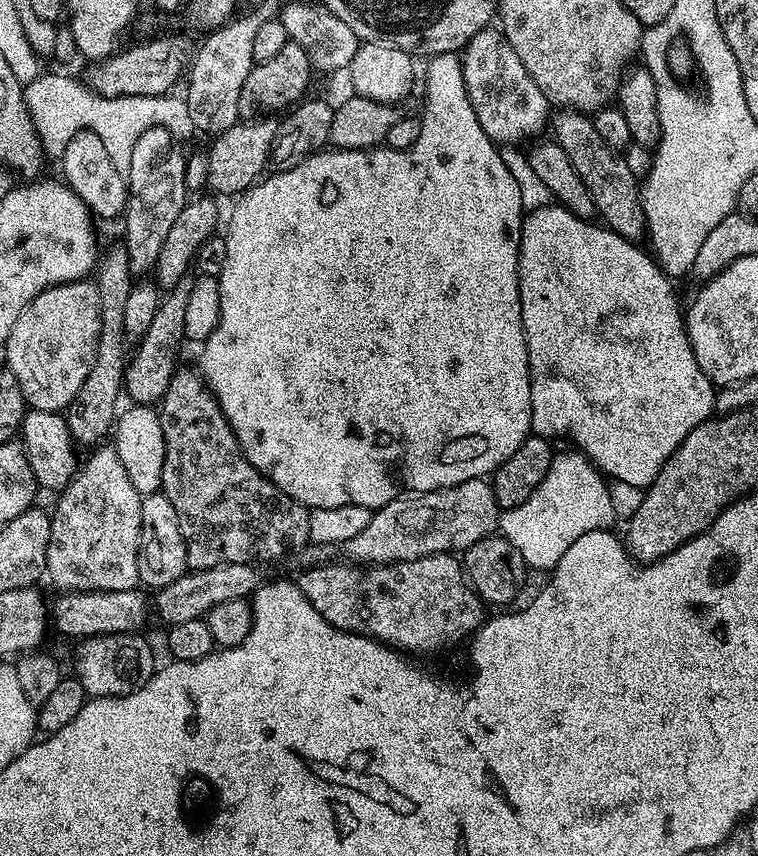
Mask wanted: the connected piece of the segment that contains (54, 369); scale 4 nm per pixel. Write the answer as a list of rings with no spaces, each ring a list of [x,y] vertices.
[[[91,279],[71,280],[68,284],[56,284],[39,292],[26,306],[26,310],[18,314],[18,322],[14,322],[6,345],[8,351],[6,368],[14,374],[14,378],[18,378],[18,386],[24,395],[25,405],[29,409],[63,413],[78,394],[78,390],[82,390],[82,382],[86,382],[86,374],[90,374],[90,366],[96,357],[99,341],[100,299],[95,283]]]

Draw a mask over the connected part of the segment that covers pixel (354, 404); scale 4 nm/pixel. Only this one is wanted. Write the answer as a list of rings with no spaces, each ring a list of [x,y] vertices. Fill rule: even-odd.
[[[447,52],[447,53],[446,53],[446,54],[442,54],[442,55],[441,55],[441,56],[434,56],[434,57],[431,57],[431,59],[429,59],[429,60],[428,60],[428,61],[427,61],[427,64],[428,64],[428,77],[426,77],[426,78],[425,78],[425,80],[424,80],[424,116],[423,116],[423,115],[422,115],[422,119],[421,119],[421,120],[420,120],[420,125],[421,125],[421,126],[422,126],[422,134],[418,134],[418,142],[414,142],[414,146],[413,146],[413,147],[412,147],[412,148],[407,148],[407,149],[406,149],[406,150],[394,150],[394,149],[393,149],[393,148],[389,148],[389,147],[387,147],[387,146],[381,146],[381,147],[379,147],[379,148],[369,148],[369,149],[368,149],[368,150],[321,150],[321,151],[318,151],[318,152],[315,152],[315,154],[313,154],[313,155],[312,155],[312,156],[307,156],[307,158],[306,158],[306,159],[304,159],[304,161],[302,161],[302,162],[301,162],[301,164],[299,164],[299,165],[298,165],[298,166],[294,166],[294,167],[293,167],[293,168],[291,168],[291,169],[290,169],[290,170],[286,170],[286,171],[285,171],[285,172],[278,172],[278,171],[273,171],[273,172],[272,172],[272,173],[271,173],[271,174],[268,174],[268,175],[265,175],[265,176],[264,176],[264,177],[263,177],[263,179],[261,179],[261,180],[260,180],[260,181],[259,181],[259,182],[257,182],[257,183],[255,183],[255,184],[253,184],[253,185],[252,185],[252,187],[251,187],[251,188],[248,188],[248,189],[246,189],[246,190],[245,190],[245,191],[244,191],[244,192],[242,192],[242,193],[239,193],[239,196],[238,196],[238,199],[237,199],[237,200],[236,200],[236,201],[235,201],[235,203],[236,203],[236,202],[237,202],[237,204],[236,204],[236,205],[234,205],[234,206],[233,206],[233,208],[232,208],[232,217],[230,217],[230,218],[229,218],[229,220],[228,220],[228,217],[227,217],[227,220],[226,220],[226,228],[227,228],[227,224],[228,224],[228,232],[227,232],[227,231],[226,231],[226,235],[225,235],[225,236],[224,236],[224,241],[225,241],[225,242],[226,242],[226,266],[222,266],[222,274],[221,274],[221,275],[220,275],[220,277],[219,277],[219,278],[218,278],[218,279],[219,279],[219,282],[220,282],[220,317],[219,317],[219,318],[218,318],[218,326],[217,326],[217,327],[216,327],[216,329],[215,329],[215,330],[214,330],[214,334],[210,334],[210,338],[209,338],[209,339],[208,339],[208,340],[205,340],[205,341],[203,341],[203,344],[202,344],[202,348],[204,348],[204,353],[202,353],[202,354],[201,354],[201,356],[200,356],[200,364],[199,364],[199,363],[198,363],[198,368],[199,368],[199,371],[200,371],[200,372],[201,372],[201,373],[202,373],[202,375],[203,375],[203,378],[204,378],[204,383],[205,383],[205,384],[207,384],[207,386],[208,386],[208,389],[209,389],[209,390],[210,390],[210,391],[211,391],[211,392],[212,392],[212,393],[214,393],[214,395],[215,395],[215,396],[216,396],[216,400],[217,400],[217,401],[218,401],[218,402],[219,402],[219,404],[220,404],[220,405],[221,405],[221,406],[222,406],[222,412],[223,412],[223,413],[224,413],[224,414],[226,414],[226,418],[227,418],[227,419],[228,419],[228,421],[229,421],[229,422],[230,422],[230,426],[231,426],[231,427],[232,427],[232,429],[233,429],[233,430],[234,430],[234,434],[235,434],[235,435],[236,435],[236,437],[237,437],[237,438],[238,438],[238,446],[239,446],[239,447],[240,447],[240,449],[241,449],[241,450],[242,450],[242,454],[243,454],[243,455],[244,455],[244,456],[245,456],[245,458],[246,458],[246,459],[248,459],[248,461],[249,461],[249,462],[250,462],[250,466],[254,466],[254,467],[255,467],[255,468],[257,468],[257,469],[258,469],[258,470],[259,470],[259,472],[260,472],[260,473],[262,473],[262,474],[263,474],[263,475],[264,475],[264,477],[265,477],[265,478],[267,478],[267,480],[269,480],[269,481],[270,481],[270,482],[274,482],[274,486],[278,486],[278,490],[282,490],[282,491],[283,491],[283,492],[284,492],[284,493],[285,493],[285,494],[286,494],[286,495],[288,495],[288,496],[289,496],[289,497],[290,497],[290,498],[294,498],[294,499],[295,499],[295,500],[296,500],[296,501],[297,501],[297,502],[298,502],[298,503],[299,503],[299,504],[302,504],[302,505],[304,505],[304,507],[305,507],[305,508],[307,508],[307,509],[309,509],[309,510],[313,510],[313,509],[315,509],[315,508],[328,508],[328,507],[338,507],[338,506],[346,506],[346,505],[347,505],[347,504],[353,504],[353,505],[354,505],[354,506],[362,506],[362,507],[366,507],[366,508],[368,508],[368,509],[371,509],[371,510],[375,510],[375,509],[377,509],[377,508],[381,508],[381,507],[382,507],[382,506],[386,506],[386,505],[387,505],[387,504],[389,504],[389,502],[391,502],[391,500],[395,500],[395,499],[396,499],[396,497],[397,497],[397,496],[399,496],[399,495],[401,495],[401,494],[415,494],[415,493],[418,493],[418,492],[437,492],[437,491],[438,491],[438,490],[442,490],[442,489],[443,489],[443,488],[449,488],[449,487],[450,487],[450,486],[458,486],[458,485],[459,485],[459,484],[461,484],[461,483],[462,483],[462,482],[470,482],[470,481],[471,481],[471,480],[479,480],[479,479],[481,479],[481,478],[488,478],[488,477],[491,477],[491,475],[492,475],[492,473],[493,473],[493,472],[495,472],[495,471],[496,471],[496,468],[497,468],[497,467],[498,467],[498,466],[502,466],[502,462],[506,462],[506,458],[510,458],[510,454],[514,454],[514,450],[518,450],[518,446],[522,446],[522,442],[523,442],[523,441],[524,441],[524,439],[525,439],[525,438],[526,438],[526,437],[528,437],[528,436],[529,436],[529,435],[530,435],[530,433],[531,433],[531,432],[532,432],[532,383],[531,383],[531,382],[530,382],[530,366],[529,366],[529,365],[528,365],[528,351],[527,351],[527,350],[526,350],[526,334],[525,334],[525,333],[524,333],[524,319],[523,319],[523,318],[522,318],[522,302],[521,302],[521,301],[520,301],[520,227],[521,227],[521,226],[522,226],[522,225],[524,225],[524,217],[525,217],[525,215],[526,215],[526,213],[525,213],[525,210],[524,210],[524,207],[523,207],[523,206],[522,206],[522,193],[520,193],[520,192],[519,192],[519,191],[518,191],[518,182],[514,182],[514,177],[513,177],[513,176],[511,176],[511,175],[510,175],[510,170],[506,170],[506,162],[502,162],[502,158],[501,158],[501,157],[500,157],[500,148],[499,148],[499,147],[497,147],[497,145],[495,145],[495,144],[493,144],[493,143],[492,143],[492,139],[490,139],[490,137],[488,137],[488,135],[487,135],[487,134],[486,134],[486,130],[482,130],[482,126],[481,126],[481,125],[480,125],[480,123],[479,123],[479,122],[478,122],[478,114],[474,114],[474,106],[473,106],[473,105],[472,105],[472,103],[471,103],[471,102],[470,102],[470,98],[469,98],[469,97],[468,97],[468,91],[467,91],[467,90],[466,90],[466,86],[465,86],[465,85],[464,85],[464,78],[463,78],[463,66],[462,66],[462,64],[461,64],[461,57],[460,57],[460,56],[459,56],[459,55],[457,55],[457,53],[455,53],[455,52]]]

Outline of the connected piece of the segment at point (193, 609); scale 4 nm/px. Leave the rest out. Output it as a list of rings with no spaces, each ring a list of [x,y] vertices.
[[[219,564],[209,568],[197,568],[184,573],[182,578],[170,582],[170,586],[159,589],[154,596],[154,612],[160,615],[164,626],[181,624],[207,617],[208,611],[221,602],[248,600],[260,587],[261,569],[255,564]]]

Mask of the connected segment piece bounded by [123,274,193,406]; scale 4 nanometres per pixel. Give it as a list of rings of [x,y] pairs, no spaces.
[[[184,275],[161,299],[158,310],[154,310],[154,319],[150,321],[150,330],[139,337],[136,353],[131,353],[124,369],[124,387],[133,405],[156,406],[166,394],[166,386],[170,386],[170,378],[174,378],[176,369],[181,363],[180,347],[186,344],[184,331],[186,330],[186,302],[190,298],[193,277]]]

